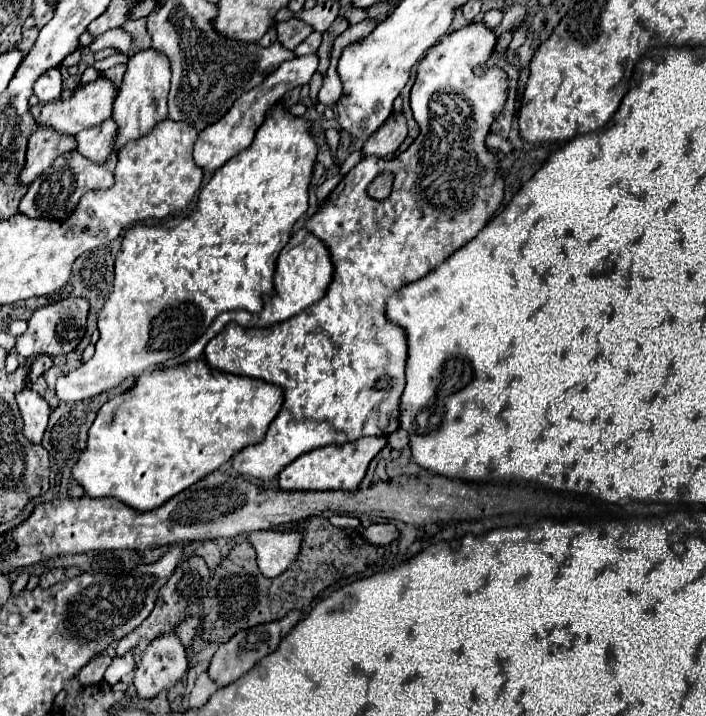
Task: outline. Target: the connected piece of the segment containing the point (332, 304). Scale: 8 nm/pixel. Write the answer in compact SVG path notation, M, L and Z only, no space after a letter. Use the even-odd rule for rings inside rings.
M482 22L468 24L462 30L446 34L420 62L418 76L412 86L410 108L414 112L414 120L420 126L420 136L406 152L392 160L372 156L362 158L332 190L322 210L306 222L306 228L330 248L334 260L334 280L326 296L298 316L274 326L242 328L238 324L226 324L222 332L208 342L204 360L212 368L260 378L280 386L284 392L282 410L272 420L264 440L234 454L232 468L240 476L274 480L282 468L286 468L298 456L312 452L314 448L346 444L362 436L388 436L400 428L398 402L406 382L406 336L398 326L386 320L386 298L402 286L424 278L452 252L476 238L502 204L504 180L498 174L498 160L488 152L484 140L490 132L490 124L504 108L508 80L506 72L500 68L490 68L480 76L474 72L474 68L480 66L480 58L484 54L478 50L488 50L490 58L494 46L496 34ZM380 172L392 172L394 186L388 198L376 202L366 192L370 182ZM426 196L446 196L446 210L438 212L440 208L430 208L432 204Z

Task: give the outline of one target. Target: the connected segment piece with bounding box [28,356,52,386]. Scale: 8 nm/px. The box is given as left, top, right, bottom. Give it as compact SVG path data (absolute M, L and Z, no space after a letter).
M38 356L38 358L34 360L30 372L28 372L28 386L32 386L34 380L40 378L50 366L52 366L52 358L50 358L50 356Z

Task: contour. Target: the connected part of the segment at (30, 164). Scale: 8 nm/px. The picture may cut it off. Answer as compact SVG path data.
M38 128L28 140L26 164L18 176L22 186L30 186L58 156L74 150L74 136L58 136L50 128Z

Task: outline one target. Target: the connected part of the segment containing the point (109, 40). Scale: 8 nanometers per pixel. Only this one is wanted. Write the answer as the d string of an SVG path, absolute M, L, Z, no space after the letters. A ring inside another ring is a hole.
M112 28L106 34L96 36L92 40L92 44L90 44L90 50L98 52L98 50L104 50L104 48L110 48L110 46L114 46L120 52L128 54L130 52L130 34L126 30L122 30L122 28Z

